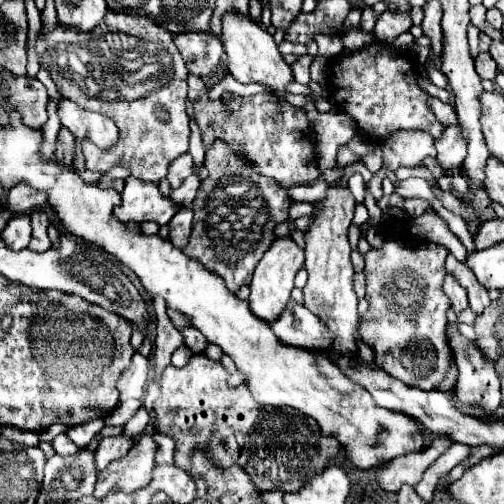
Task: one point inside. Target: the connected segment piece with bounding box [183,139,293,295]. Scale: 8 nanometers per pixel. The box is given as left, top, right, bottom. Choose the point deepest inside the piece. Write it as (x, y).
(226, 201)

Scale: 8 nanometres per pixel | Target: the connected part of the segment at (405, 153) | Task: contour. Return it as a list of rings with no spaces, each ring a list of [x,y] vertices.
[[[400,130],[389,135],[389,141],[383,141],[383,167],[379,171],[385,177],[385,171],[397,171],[399,167],[421,167],[425,157],[433,157],[434,138],[425,131]]]

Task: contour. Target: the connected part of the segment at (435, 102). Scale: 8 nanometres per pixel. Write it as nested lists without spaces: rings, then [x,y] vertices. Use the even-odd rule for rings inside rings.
[[[431,97],[429,99],[429,109],[433,111],[433,115],[437,117],[439,123],[443,123],[443,125],[455,125],[457,123],[457,115],[453,113],[453,105],[441,103],[439,99]]]

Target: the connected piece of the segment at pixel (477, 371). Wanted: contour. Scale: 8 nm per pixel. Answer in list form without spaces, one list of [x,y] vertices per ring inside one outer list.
[[[459,331],[449,333],[449,345],[459,369],[457,397],[465,405],[479,405],[493,413],[501,405],[499,377],[483,351]]]

